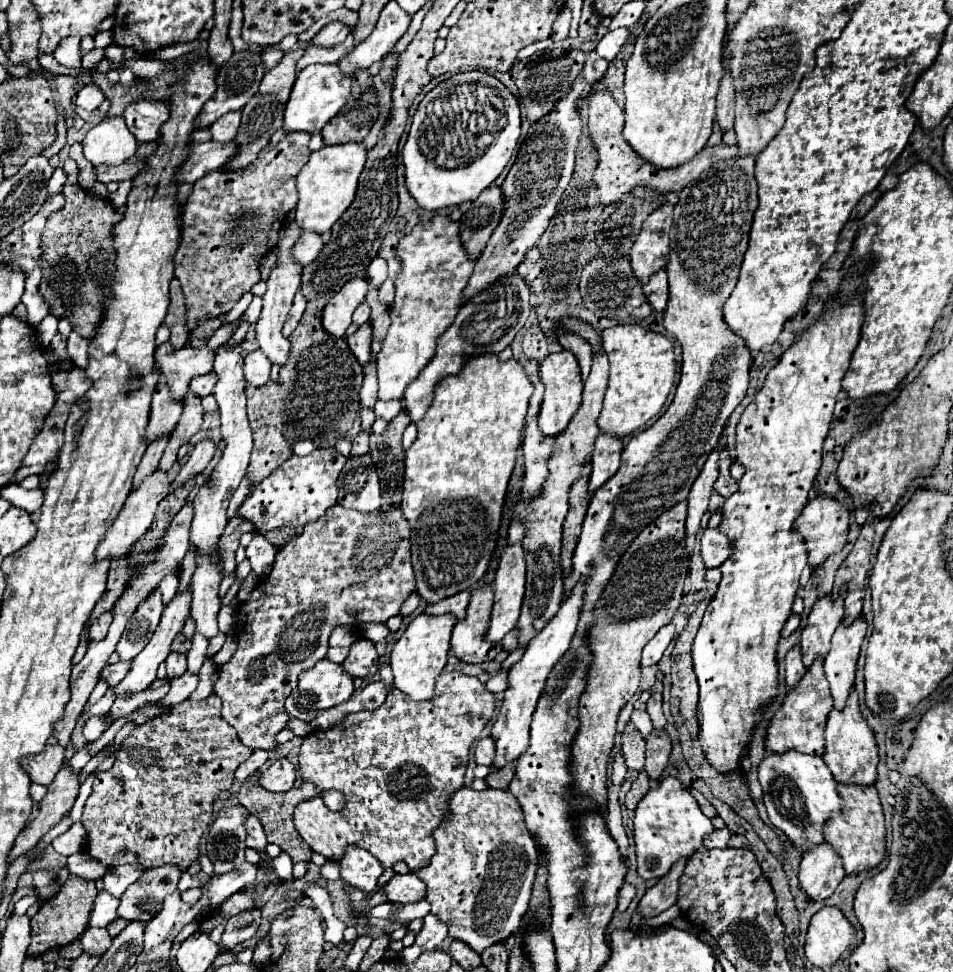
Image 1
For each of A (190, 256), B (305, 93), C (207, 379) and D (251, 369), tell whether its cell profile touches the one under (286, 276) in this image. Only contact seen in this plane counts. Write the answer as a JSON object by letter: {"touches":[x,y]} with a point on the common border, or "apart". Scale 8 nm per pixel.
{"A":{"touches":[278,234]},"B":"apart","C":"apart","D":{"touches":[265,355]}}

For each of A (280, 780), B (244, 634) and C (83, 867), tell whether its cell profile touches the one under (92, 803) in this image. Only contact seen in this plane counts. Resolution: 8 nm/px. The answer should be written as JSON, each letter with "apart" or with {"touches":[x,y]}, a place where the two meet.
{"A":"apart","B":{"touches":[231,725]},"C":{"touches":[95,859]}}

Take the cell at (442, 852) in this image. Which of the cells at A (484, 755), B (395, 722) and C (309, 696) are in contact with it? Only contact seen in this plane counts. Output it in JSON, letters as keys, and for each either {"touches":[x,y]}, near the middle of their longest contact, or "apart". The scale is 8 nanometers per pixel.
{"A":"apart","B":{"touches":[438,825]},"C":"apart"}

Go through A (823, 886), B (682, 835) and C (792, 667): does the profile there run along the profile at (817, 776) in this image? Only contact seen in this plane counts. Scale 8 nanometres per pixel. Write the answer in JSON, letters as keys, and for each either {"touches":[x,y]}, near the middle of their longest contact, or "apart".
{"A":{"touches":[813,846]},"B":"apart","C":"apart"}

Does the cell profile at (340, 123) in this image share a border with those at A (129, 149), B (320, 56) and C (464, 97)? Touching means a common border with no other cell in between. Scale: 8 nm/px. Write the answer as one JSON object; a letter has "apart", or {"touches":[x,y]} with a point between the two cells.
{"A":"apart","B":"apart","C":"apart"}

